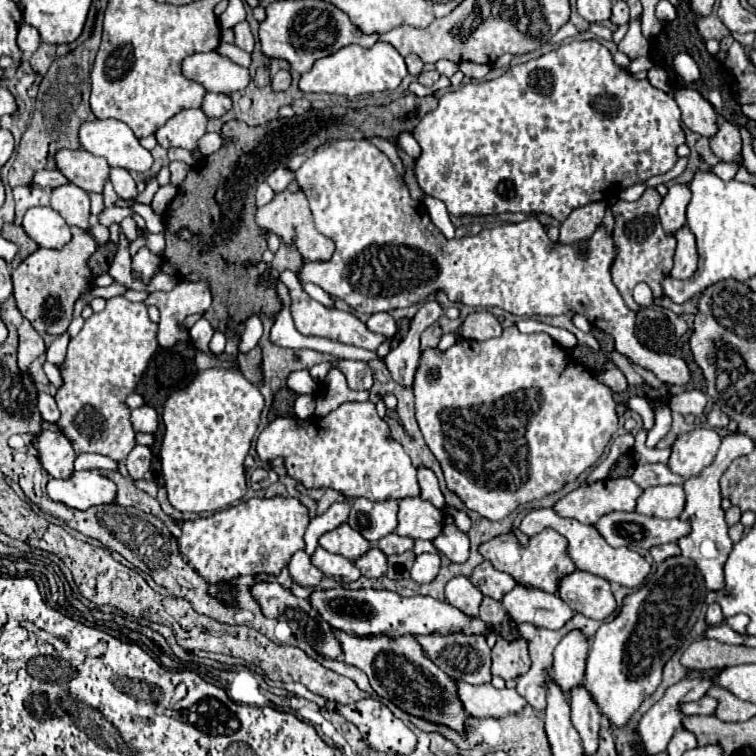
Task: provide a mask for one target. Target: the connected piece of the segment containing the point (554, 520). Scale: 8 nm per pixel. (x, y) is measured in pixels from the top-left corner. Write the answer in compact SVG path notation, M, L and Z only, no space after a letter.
M536 509L532 513L528 513L522 523L520 523L520 531L526 533L528 537L534 537L538 535L540 531L544 529L554 529L558 531L560 535L564 535L568 539L568 547L566 547L566 555L574 561L576 569L582 569L582 571L588 571L588 573L594 573L594 575L600 575L604 577L606 581L614 581L618 585L624 585L624 587L638 587L644 577L650 573L650 561L642 555L638 555L636 551L628 549L628 547L610 547L604 537L592 527L592 525L584 525L584 523L578 523L574 519L564 519L564 517L558 517L554 513L554 509Z

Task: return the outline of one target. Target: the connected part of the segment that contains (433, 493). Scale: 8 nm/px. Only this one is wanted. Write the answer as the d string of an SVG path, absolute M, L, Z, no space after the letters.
M426 467L418 469L418 483L420 483L422 499L430 501L432 505L438 505L438 509L446 507L444 495L442 495L442 491L438 487L438 479L436 479L436 475L430 469L426 469Z

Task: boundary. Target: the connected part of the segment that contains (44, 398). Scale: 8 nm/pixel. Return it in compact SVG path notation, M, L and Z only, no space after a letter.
M38 391L38 409L42 413L42 419L44 421L50 421L50 423L56 423L60 413L58 413L58 407L56 407L56 401L50 393L46 391Z

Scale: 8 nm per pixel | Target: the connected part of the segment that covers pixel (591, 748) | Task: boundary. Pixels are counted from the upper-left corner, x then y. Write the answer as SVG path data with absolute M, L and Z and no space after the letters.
M576 685L570 689L570 707L572 707L572 723L578 729L584 753L592 755L598 747L598 729L600 729L600 709L594 705L594 697L590 697L590 691L582 685Z

